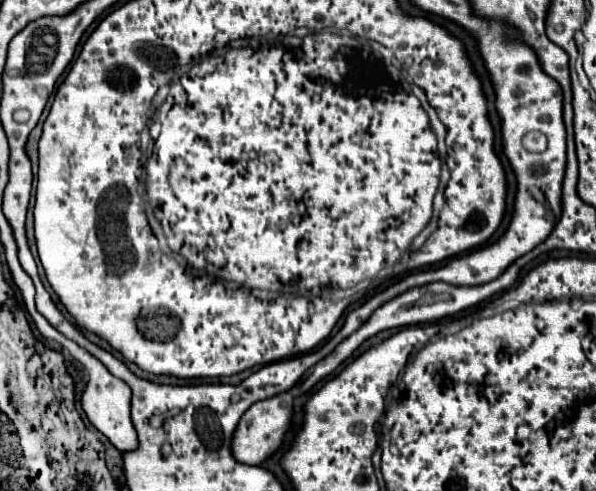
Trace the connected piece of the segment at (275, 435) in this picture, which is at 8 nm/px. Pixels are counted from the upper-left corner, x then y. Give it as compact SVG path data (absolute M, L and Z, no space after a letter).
M291 391L253 403L251 409L241 417L231 439L231 453L235 461L247 463L247 465L259 465L261 461L265 461L281 447L281 441L285 437L285 431L289 429L289 423L291 423Z

